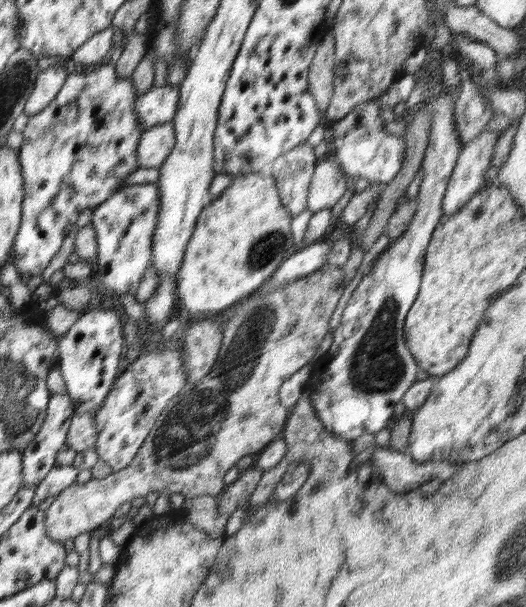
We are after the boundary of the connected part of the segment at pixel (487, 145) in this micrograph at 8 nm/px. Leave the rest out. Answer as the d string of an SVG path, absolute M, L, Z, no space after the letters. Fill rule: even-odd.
M486 125L474 139L463 145L442 198L444 216L456 213L488 183L484 177L491 167L491 155L499 136Z

